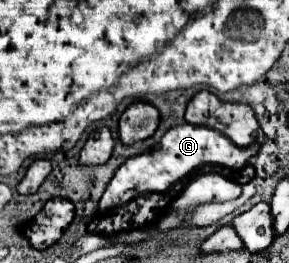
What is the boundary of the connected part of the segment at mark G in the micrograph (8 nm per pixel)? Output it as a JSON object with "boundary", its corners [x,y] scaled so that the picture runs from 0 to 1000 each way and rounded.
{"boundary":[[[626,471],[585,487],[550,555],[529,570],[509,570],[481,593],[460,593],[433,608],[433,624],[398,654],[391,684],[377,692],[349,768],[343,798],[377,798],[391,783],[439,776],[446,760],[474,753],[495,730],[571,730],[592,700],[612,684],[640,677],[654,654],[702,624],[765,624],[785,639],[841,639],[869,593],[896,578],[896,540],[862,548],[862,563],[827,563],[813,540],[799,540],[785,517],[737,487],[702,487],[702,479],[668,479],[668,471]]]}

